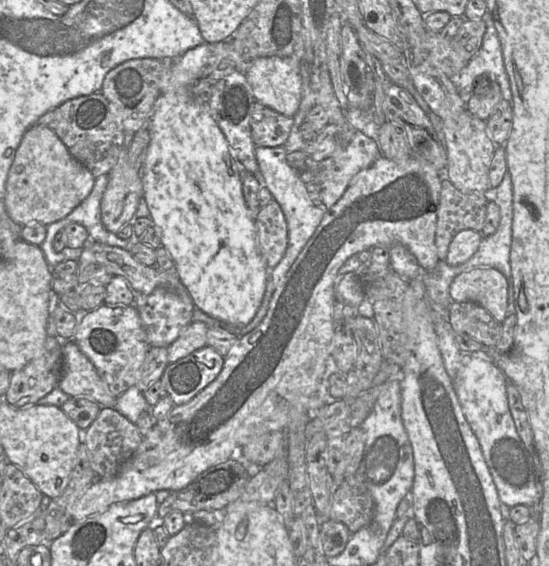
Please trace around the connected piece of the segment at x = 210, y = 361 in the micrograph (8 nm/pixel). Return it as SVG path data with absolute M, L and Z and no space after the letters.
M205 346L168 364L161 381L174 406L189 402L214 381L223 363L224 358L217 351Z

